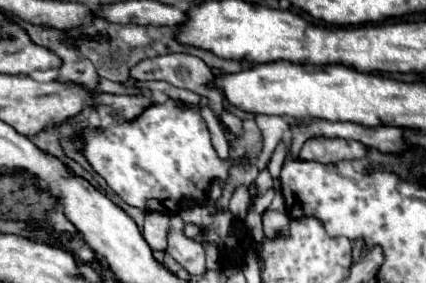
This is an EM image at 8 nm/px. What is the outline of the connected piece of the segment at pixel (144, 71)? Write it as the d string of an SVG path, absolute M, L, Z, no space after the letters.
M169 53L169 55L159 55L153 59L143 59L131 69L133 79L163 79L173 83L175 87L185 87L189 91L195 91L199 95L205 95L209 99L209 109L215 113L217 121L221 123L221 129L225 133L225 139L231 143L235 141L235 135L225 127L221 119L221 109L223 109L223 97L217 91L209 91L207 83L211 81L213 73L195 55L187 53Z

